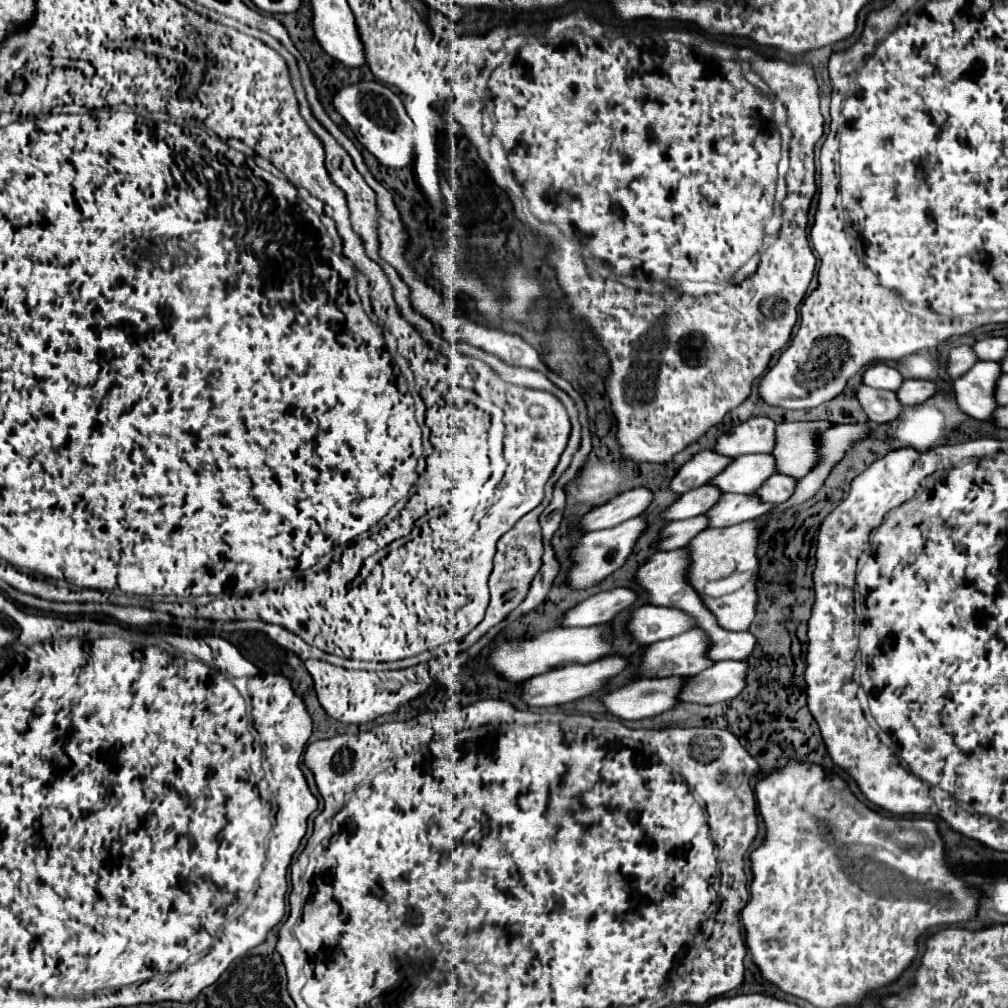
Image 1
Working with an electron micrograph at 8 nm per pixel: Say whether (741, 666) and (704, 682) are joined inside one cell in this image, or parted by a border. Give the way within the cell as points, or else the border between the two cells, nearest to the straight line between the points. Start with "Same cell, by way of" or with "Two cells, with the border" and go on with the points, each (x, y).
Same cell, by way of (722, 673)

